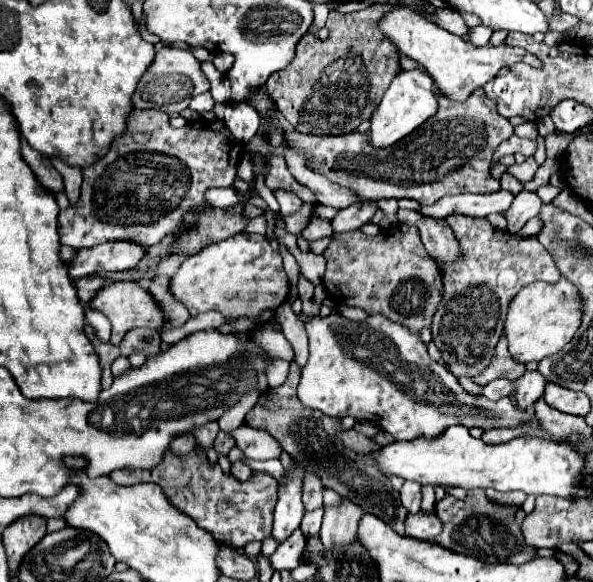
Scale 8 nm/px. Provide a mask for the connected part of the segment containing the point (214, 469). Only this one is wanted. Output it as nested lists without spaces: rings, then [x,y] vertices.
[[[172,451],[164,455],[164,461],[150,471],[114,471],[110,477],[118,485],[138,485],[142,481],[156,483],[162,487],[166,499],[192,517],[198,527],[210,531],[218,541],[234,547],[244,547],[250,541],[262,541],[270,537],[272,513],[277,501],[277,481],[267,473],[253,471],[246,483],[236,481],[232,475],[224,475],[220,465],[208,461],[206,453],[188,453],[186,457],[176,457]]]

